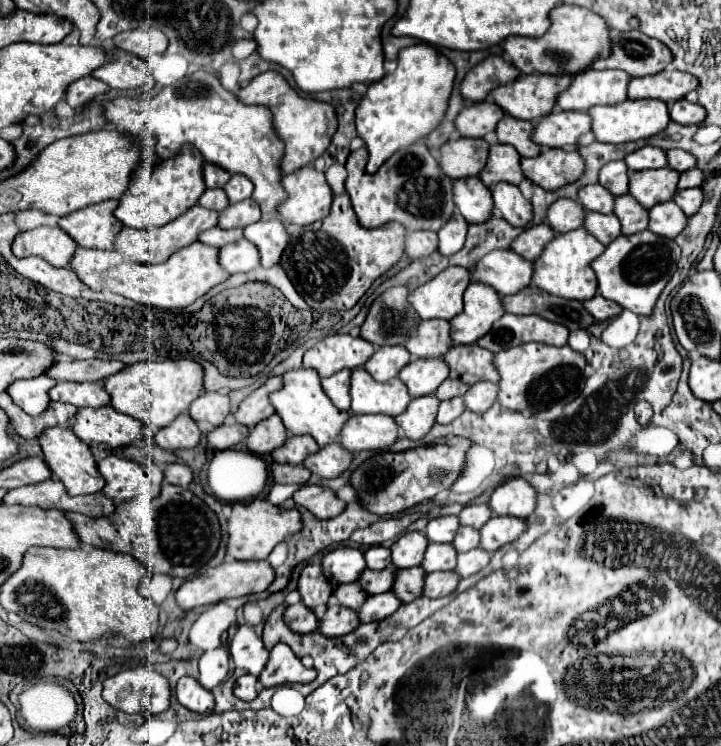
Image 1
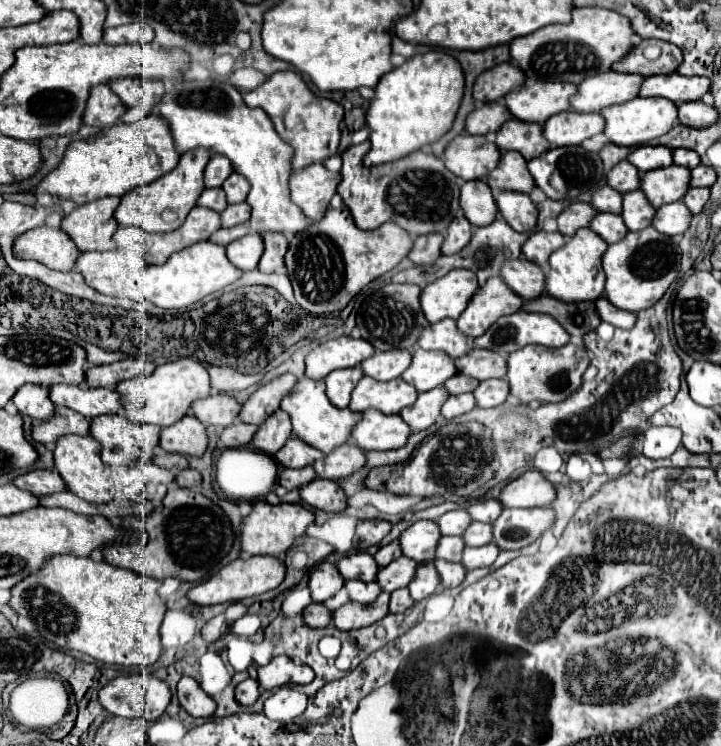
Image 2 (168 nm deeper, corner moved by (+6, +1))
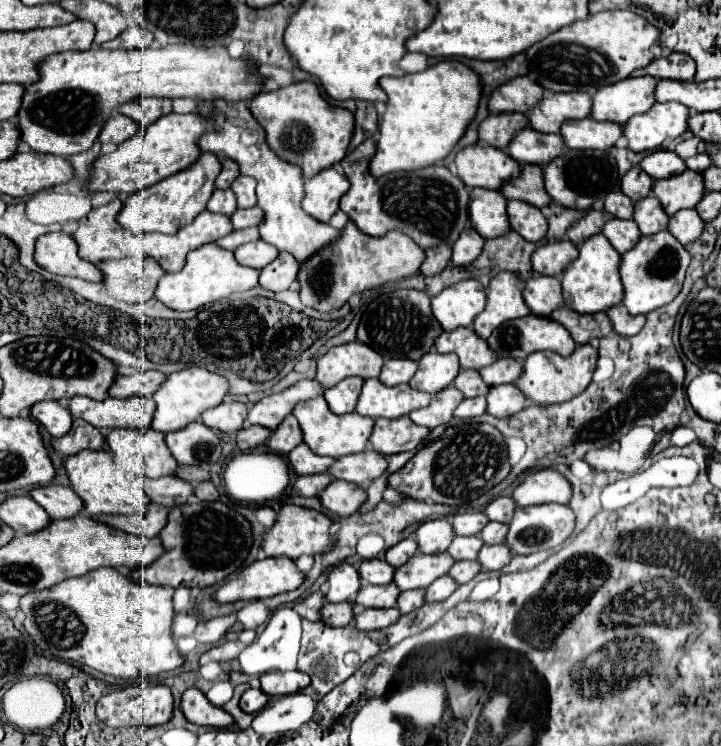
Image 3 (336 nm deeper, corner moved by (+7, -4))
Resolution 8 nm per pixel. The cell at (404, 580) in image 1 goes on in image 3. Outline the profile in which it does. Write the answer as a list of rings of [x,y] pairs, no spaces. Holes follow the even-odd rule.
[[[441,576],[427,588],[427,602],[441,602],[449,598],[455,590],[457,590],[457,582],[451,576]]]

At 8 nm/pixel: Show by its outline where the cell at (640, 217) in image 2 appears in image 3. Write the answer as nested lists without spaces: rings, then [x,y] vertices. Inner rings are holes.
[[[647,196],[635,202],[633,220],[637,222],[641,234],[657,234],[661,230],[667,230],[669,224],[669,216],[663,210],[661,202],[655,200],[655,196]]]

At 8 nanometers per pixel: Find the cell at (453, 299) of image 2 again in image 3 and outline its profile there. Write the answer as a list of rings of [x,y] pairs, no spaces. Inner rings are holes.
[[[461,280],[431,298],[433,316],[445,332],[459,326],[471,326],[477,314],[485,308],[485,302],[487,292],[479,280]]]

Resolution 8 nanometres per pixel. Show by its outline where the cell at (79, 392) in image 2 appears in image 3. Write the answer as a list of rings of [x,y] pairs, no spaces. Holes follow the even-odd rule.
[[[85,396],[69,400],[67,408],[75,418],[81,418],[95,428],[137,428],[141,432],[151,430],[155,402],[149,398],[105,398],[101,402]]]

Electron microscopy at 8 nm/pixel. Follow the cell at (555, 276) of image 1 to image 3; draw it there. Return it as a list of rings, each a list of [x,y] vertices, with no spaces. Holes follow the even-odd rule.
[[[595,234],[579,248],[579,258],[571,262],[563,272],[563,298],[565,306],[573,308],[581,314],[595,314],[601,310],[609,310],[623,302],[623,284],[619,278],[621,254],[611,246],[611,242],[603,234]]]

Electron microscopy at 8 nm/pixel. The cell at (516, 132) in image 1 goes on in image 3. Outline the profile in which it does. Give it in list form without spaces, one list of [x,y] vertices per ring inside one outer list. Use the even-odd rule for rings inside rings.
[[[533,128],[521,130],[509,144],[509,154],[519,164],[549,164],[565,152],[565,142],[559,134],[543,134]]]

